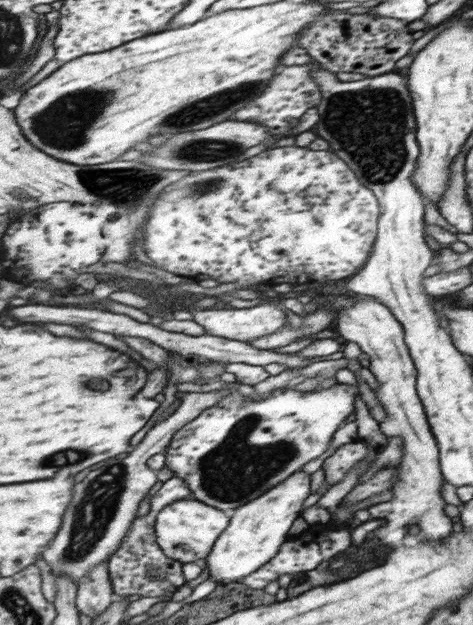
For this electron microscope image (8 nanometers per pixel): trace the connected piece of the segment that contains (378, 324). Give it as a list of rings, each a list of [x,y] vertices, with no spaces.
[[[338,295],[333,296],[329,300],[328,306],[338,308],[336,312],[336,321],[333,324],[333,330],[336,335],[342,336],[347,342],[355,342],[358,344],[361,351],[367,354],[369,360],[368,369],[377,382],[377,389],[373,392],[377,400],[383,406],[387,417],[384,421],[378,424],[380,431],[386,436],[398,436],[403,444],[402,455],[398,469],[399,480],[391,486],[393,496],[390,501],[377,503],[368,508],[368,512],[374,518],[383,518],[387,524],[391,526],[405,526],[405,524],[417,524],[420,528],[421,534],[423,533],[423,540],[441,540],[447,538],[451,532],[451,522],[449,517],[443,514],[443,499],[441,498],[442,482],[441,474],[439,474],[439,466],[437,466],[437,449],[435,446],[434,435],[431,434],[430,426],[426,421],[426,413],[422,407],[422,401],[416,393],[417,385],[417,371],[414,367],[414,362],[407,354],[407,348],[403,344],[403,331],[399,326],[399,321],[393,318],[388,308],[378,303],[375,299],[363,297],[360,299],[358,295],[346,296]]]

